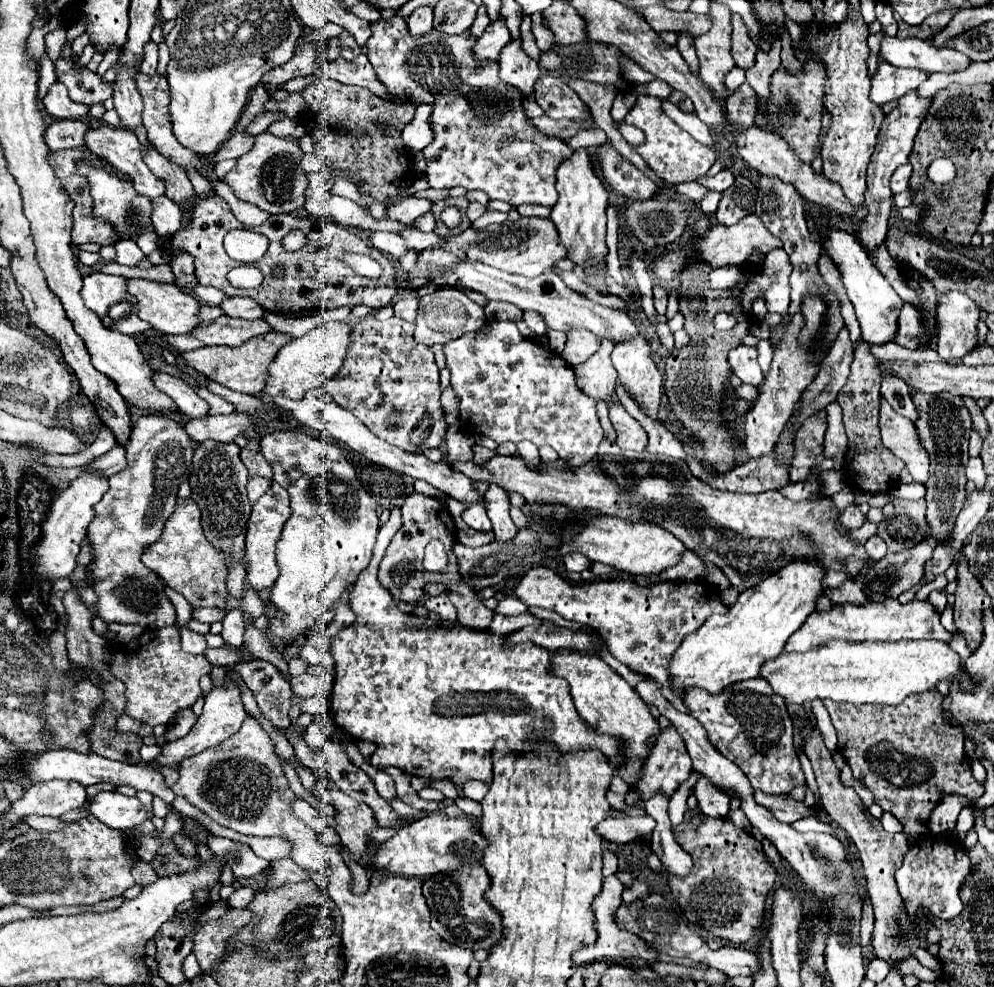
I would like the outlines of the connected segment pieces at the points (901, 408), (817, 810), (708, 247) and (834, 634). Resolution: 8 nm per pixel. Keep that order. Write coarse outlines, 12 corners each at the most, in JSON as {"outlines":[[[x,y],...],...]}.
{"outlines":[[[885,374],[881,396],[895,412],[917,420],[909,384]],[[755,790],[755,800],[781,822],[825,814],[823,806],[805,806],[793,798]],[[757,214],[711,226],[697,244],[713,268],[741,266],[783,242]],[[927,600],[839,604],[811,614],[787,652],[831,640],[951,642]]]}

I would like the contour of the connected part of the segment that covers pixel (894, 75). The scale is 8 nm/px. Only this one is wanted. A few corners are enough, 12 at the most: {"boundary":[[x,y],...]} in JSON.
{"boundary":[[879,56],[871,100],[879,106],[915,90],[929,74]]}

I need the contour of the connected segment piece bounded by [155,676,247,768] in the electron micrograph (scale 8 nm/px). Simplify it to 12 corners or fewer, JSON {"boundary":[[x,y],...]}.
{"boundary":[[225,676],[205,696],[185,738],[155,758],[175,766],[233,736],[247,716],[239,684]]}

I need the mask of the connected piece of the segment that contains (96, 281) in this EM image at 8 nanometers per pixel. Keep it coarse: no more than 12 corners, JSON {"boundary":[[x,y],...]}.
{"boundary":[[91,272],[81,296],[111,330],[151,328],[137,316],[127,278]]}

